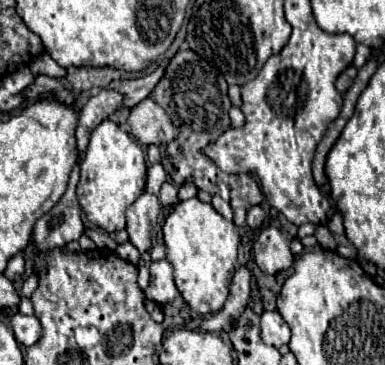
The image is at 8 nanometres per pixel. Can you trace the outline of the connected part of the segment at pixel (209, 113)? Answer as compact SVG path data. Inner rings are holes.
M178 51L170 65L164 71L164 77L156 85L156 103L176 119L178 135L172 143L168 143L168 159L174 165L172 181L182 187L186 181L192 181L196 189L208 191L210 195L220 195L224 201L230 203L234 211L234 225L244 231L246 229L246 213L252 205L260 205L264 201L258 183L248 173L224 173L214 161L208 161L206 155L200 153L200 147L216 141L228 127L228 109L230 99L226 93L226 83L222 77L194 51Z

